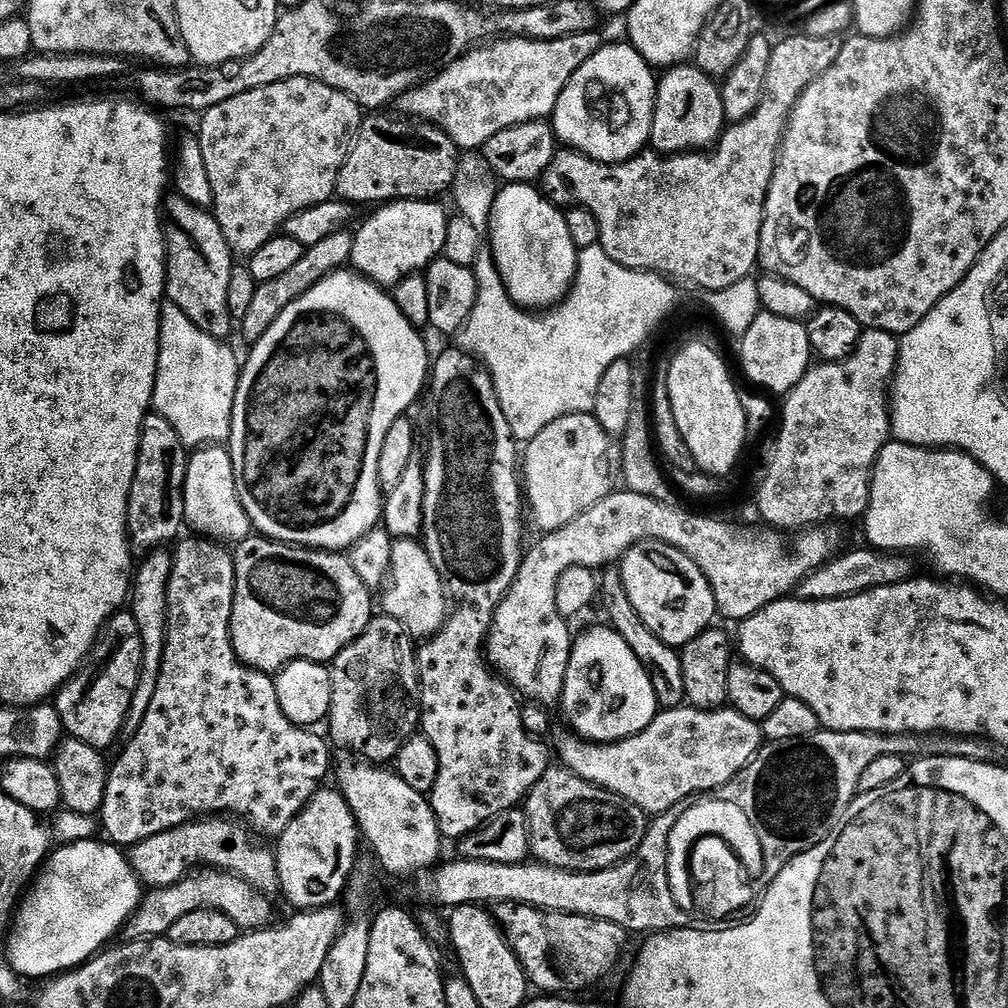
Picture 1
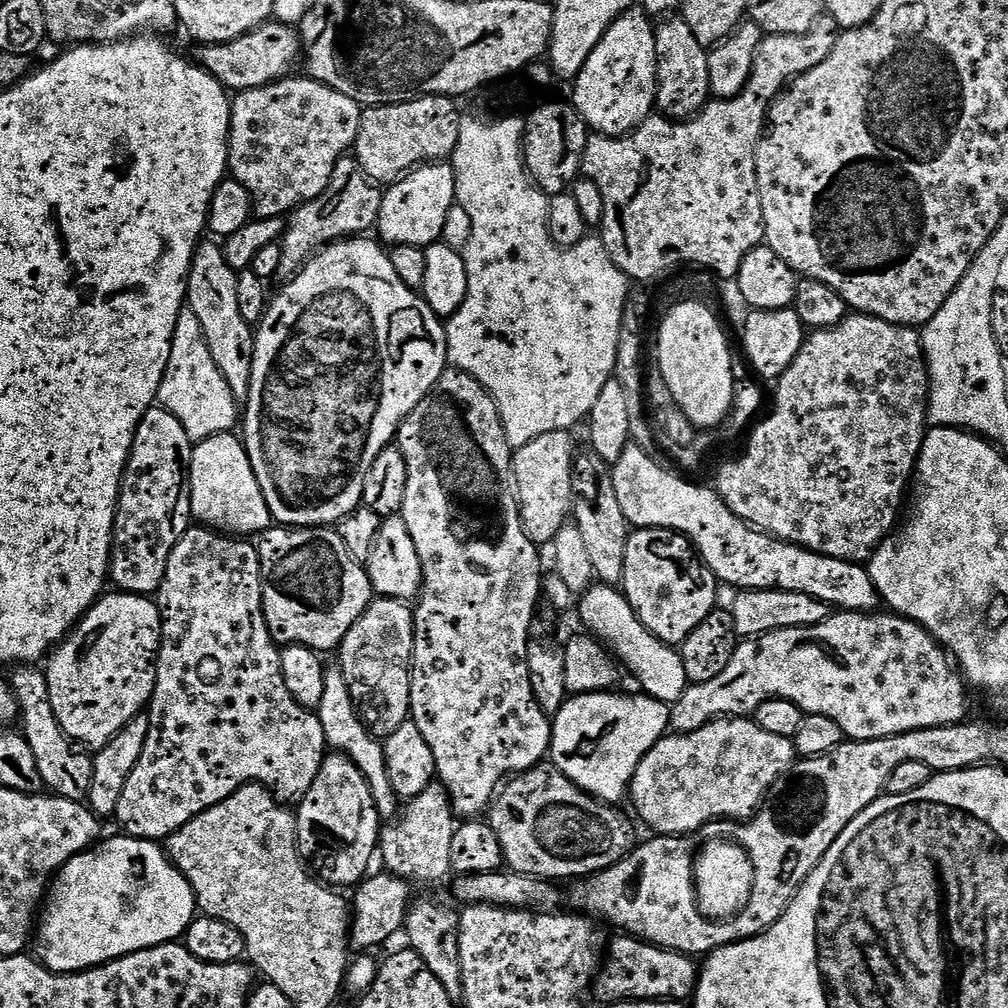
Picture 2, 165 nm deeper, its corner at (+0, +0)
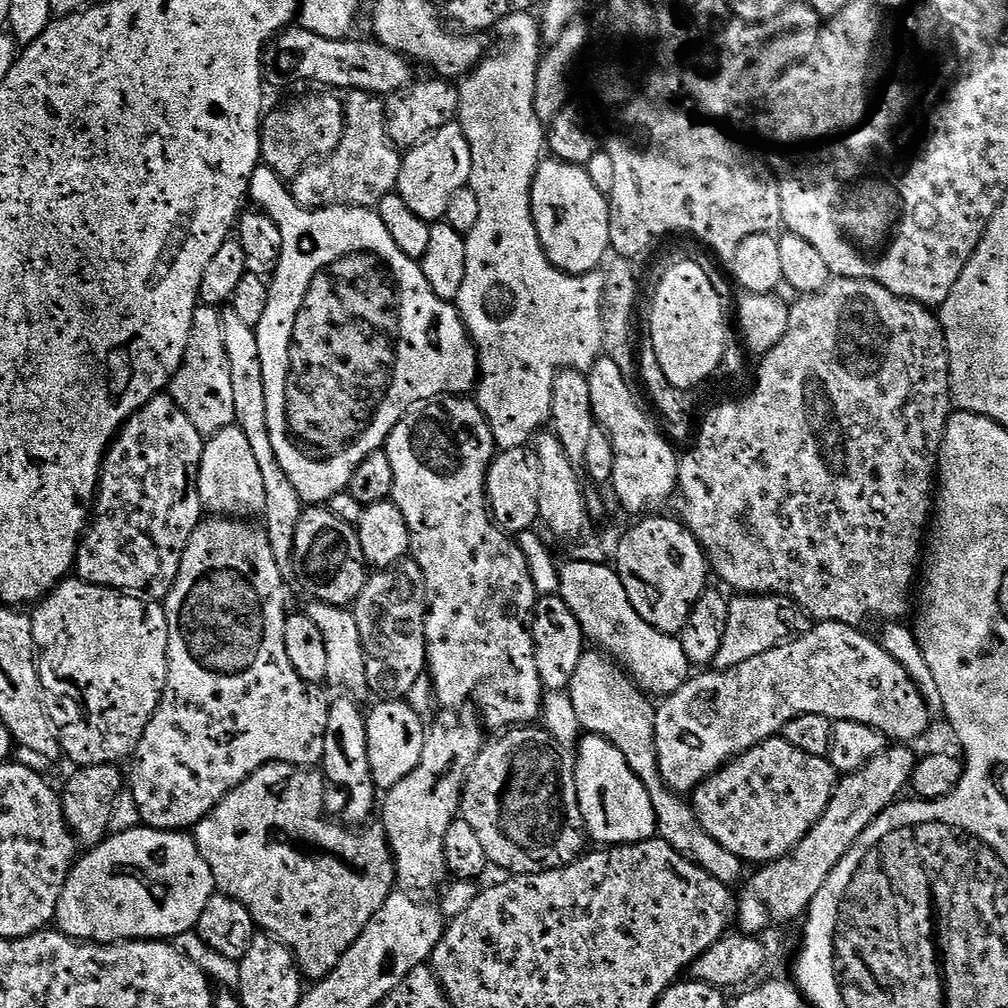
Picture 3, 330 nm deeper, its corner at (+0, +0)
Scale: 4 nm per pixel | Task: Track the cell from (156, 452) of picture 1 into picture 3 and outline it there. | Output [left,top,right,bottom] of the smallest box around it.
[74,394,202,602]

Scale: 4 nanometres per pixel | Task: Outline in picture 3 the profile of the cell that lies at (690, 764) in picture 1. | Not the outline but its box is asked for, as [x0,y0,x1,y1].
[698,736,822,864]

